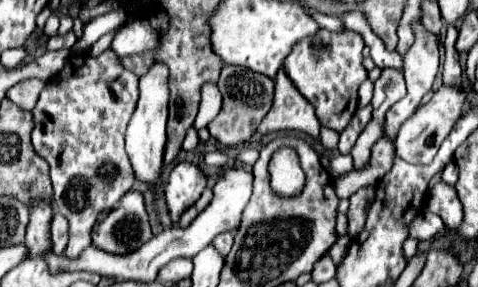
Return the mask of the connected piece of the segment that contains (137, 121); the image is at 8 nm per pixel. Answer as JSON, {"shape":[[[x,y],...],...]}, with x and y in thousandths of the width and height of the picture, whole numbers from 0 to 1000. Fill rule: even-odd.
{"shape":[[[324,216],[295,272],[291,272],[291,355],[278,390],[278,411],[266,439],[266,537],[274,551],[282,613],[295,634],[312,634],[328,648],[328,746],[341,787],[358,787],[358,767],[349,753],[349,718],[341,690],[341,655],[333,648],[337,606],[341,606],[341,516],[345,516],[345,432],[349,432],[349,362],[354,362],[354,237],[341,230],[341,216]]]}

